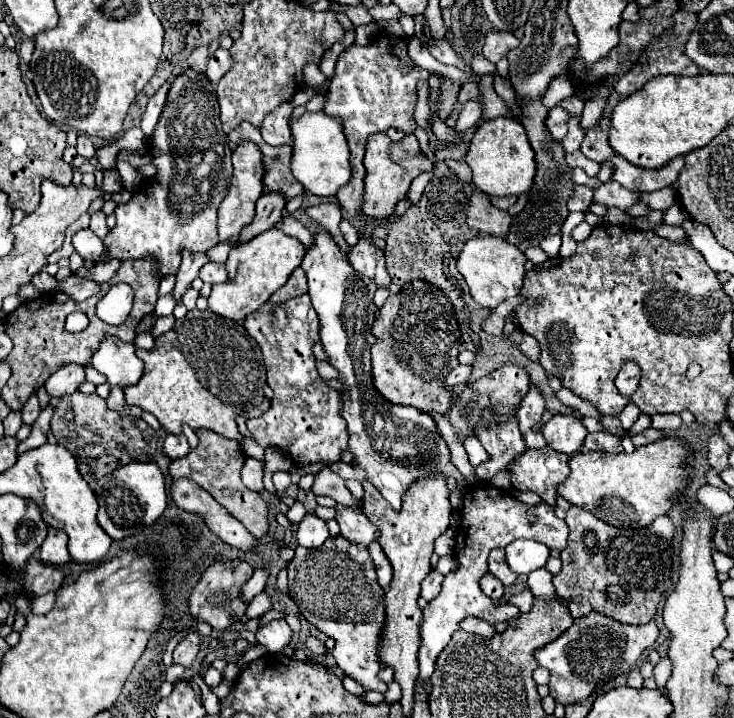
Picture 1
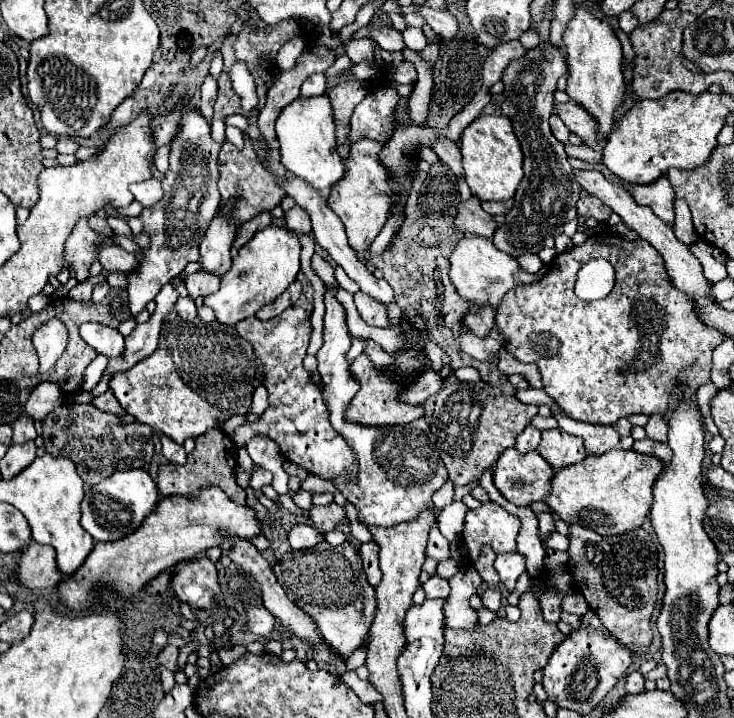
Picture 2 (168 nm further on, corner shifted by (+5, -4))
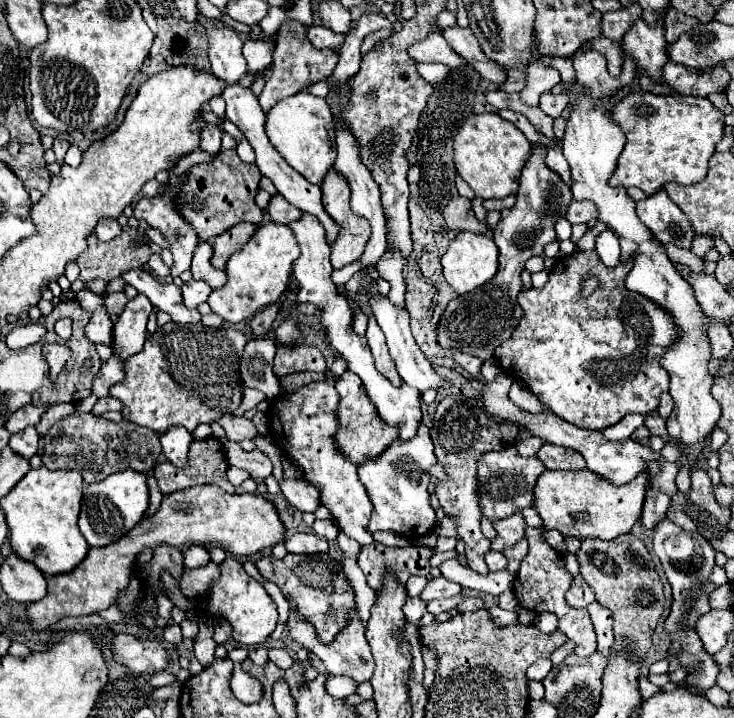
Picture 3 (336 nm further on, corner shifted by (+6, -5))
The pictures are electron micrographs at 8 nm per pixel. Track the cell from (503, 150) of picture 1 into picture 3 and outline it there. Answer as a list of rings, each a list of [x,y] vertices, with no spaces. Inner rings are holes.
[[[475,114],[465,120],[455,136],[455,168],[459,176],[471,186],[471,190],[487,198],[505,198],[515,194],[519,188],[519,176],[525,160],[531,152],[531,142],[525,134],[511,122],[503,120],[499,114]]]

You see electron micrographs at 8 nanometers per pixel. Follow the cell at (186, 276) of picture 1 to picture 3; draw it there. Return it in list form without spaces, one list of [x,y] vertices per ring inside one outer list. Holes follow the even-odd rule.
[[[113,354],[107,362],[103,362],[101,370],[97,372],[95,380],[93,380],[93,394],[97,394],[99,398],[109,394],[111,384],[117,384],[125,378],[125,360],[117,354]]]

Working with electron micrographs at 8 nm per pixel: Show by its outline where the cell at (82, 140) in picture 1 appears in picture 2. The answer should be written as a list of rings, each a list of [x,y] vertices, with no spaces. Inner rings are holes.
[[[58,137],[58,143],[54,149],[58,153],[74,153],[78,149],[78,143],[72,137]]]

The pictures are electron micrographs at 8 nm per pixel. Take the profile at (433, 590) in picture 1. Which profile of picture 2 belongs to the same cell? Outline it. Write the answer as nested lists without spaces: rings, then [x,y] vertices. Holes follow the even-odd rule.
[[[432,575],[422,587],[426,591],[426,599],[446,599],[450,595],[448,581],[438,577],[438,575]]]

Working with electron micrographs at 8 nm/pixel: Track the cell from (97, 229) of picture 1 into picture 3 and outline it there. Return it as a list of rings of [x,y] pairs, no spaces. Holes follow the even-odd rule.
[[[99,220],[95,230],[93,230],[93,234],[99,240],[113,240],[119,232],[121,232],[121,226],[117,220]]]

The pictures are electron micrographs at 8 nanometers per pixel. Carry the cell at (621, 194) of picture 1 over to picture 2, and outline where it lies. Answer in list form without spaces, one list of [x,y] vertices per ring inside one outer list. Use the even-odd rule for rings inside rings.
[[[592,195],[580,197],[576,203],[576,211],[580,217],[594,217],[596,221],[608,221],[608,217],[612,213],[612,209],[608,205],[604,205],[600,199],[596,199]]]

